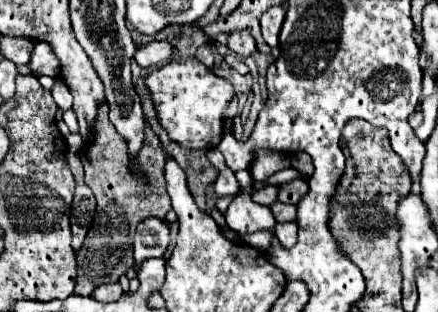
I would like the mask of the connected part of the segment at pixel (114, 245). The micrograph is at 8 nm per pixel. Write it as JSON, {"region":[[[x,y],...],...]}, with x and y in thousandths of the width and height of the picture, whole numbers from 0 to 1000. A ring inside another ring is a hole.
{"region":[[[228,327],[215,397],[215,449],[187,474],[183,506],[196,545],[196,590],[219,628],[224,673],[219,705],[178,808],[178,891],[169,942],[205,949],[219,917],[269,904],[269,891],[301,859],[301,776],[311,724],[338,692],[374,699],[384,686],[388,635],[379,622],[374,526],[393,500],[370,474],[361,429],[352,429],[347,404],[333,391],[324,487],[315,487],[311,513],[301,513],[292,500],[292,462],[283,462],[283,442],[269,436],[265,410],[256,410],[256,391],[247,385],[242,327]],[[301,519],[320,526],[320,551],[301,551]]]}

